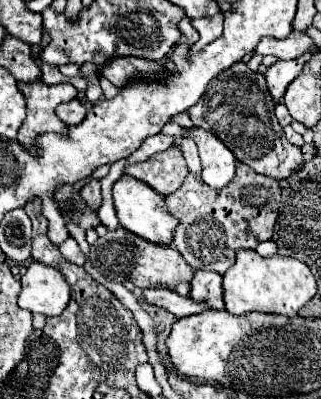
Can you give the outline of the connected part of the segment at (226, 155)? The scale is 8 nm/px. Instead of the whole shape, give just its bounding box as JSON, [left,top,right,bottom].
[161,122,237,187]

